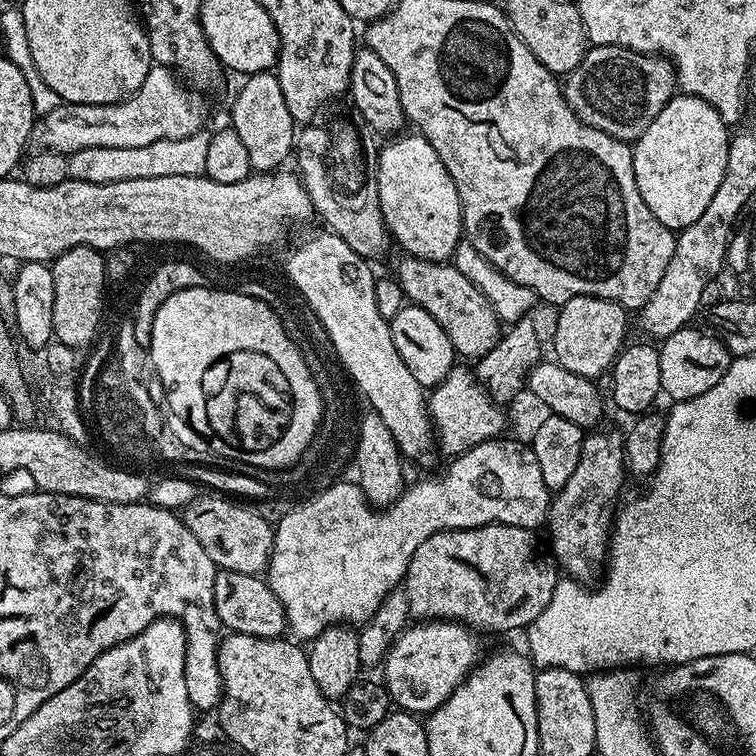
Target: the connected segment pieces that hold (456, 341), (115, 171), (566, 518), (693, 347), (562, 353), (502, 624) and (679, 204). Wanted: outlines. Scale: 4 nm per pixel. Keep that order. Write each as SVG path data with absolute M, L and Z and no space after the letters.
M410 255L403 259L394 272L394 279L411 303L426 310L426 314L446 330L446 338L450 338L457 357L479 358L494 350L502 335L502 321L496 315L496 309L490 306L486 294L482 294L466 274L459 272L455 263L430 262Z
M201 130L186 138L150 142L150 146L138 146L130 150L117 148L87 148L68 156L68 175L73 180L85 180L91 184L109 184L134 178L166 178L167 176L202 176L206 170L206 154L210 147L210 135Z
M616 428L600 431L592 430L585 435L582 454L578 454L578 467L574 469L574 474L570 474L566 486L552 496L552 507L548 510L546 521L548 540L552 543L551 559L567 579L585 586L599 581L605 571L614 513L618 508L616 499L626 481L625 433Z
M696 327L678 330L659 345L658 363L662 369L660 391L665 397L669 396L669 401L679 402L698 398L698 394L706 394L710 386L718 386L718 378L722 378L722 374L726 374L726 370L732 365L734 357L727 346L712 335L711 331Z
M575 296L570 302L559 305L556 329L552 332L552 348L556 351L555 363L589 378L597 378L611 369L620 349L625 347L624 335L628 332L629 313L617 300L597 296Z
M487 524L481 528L454 528L436 532L426 538L426 542L414 550L414 558L410 558L408 572L402 581L409 613L420 622L455 620L480 634L512 632L515 628L527 629L538 618L538 614L546 610L558 579L557 569L545 553L545 557L540 553L532 536L535 535L526 528L509 524Z
M677 94L658 110L654 122L634 141L632 161L638 194L642 194L642 202L650 206L650 214L662 226L679 230L705 212L722 183L722 174L726 174L729 139L729 125L710 102Z

